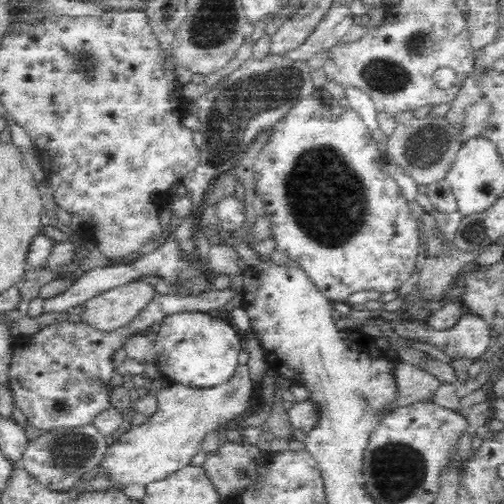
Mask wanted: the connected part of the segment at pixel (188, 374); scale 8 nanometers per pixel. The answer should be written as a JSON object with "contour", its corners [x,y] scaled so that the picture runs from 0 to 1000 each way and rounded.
{"contour":[[[345,621],[325,629],[310,655],[313,722],[333,758],[379,768],[423,768],[452,754],[472,722],[470,704],[480,692],[480,675],[460,651],[460,643],[419,629],[411,621]]]}

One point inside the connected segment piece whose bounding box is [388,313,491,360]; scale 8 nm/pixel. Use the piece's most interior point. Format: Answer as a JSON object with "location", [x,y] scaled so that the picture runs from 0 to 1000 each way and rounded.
{"location":[933,669]}

